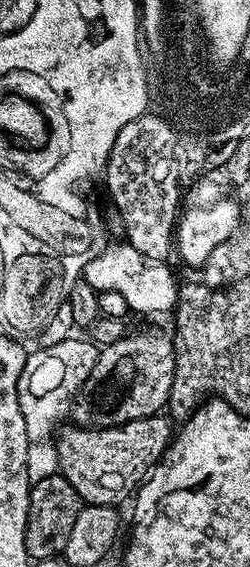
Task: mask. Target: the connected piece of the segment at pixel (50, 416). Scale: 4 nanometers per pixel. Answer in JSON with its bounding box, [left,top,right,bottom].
[18,336,98,439]

